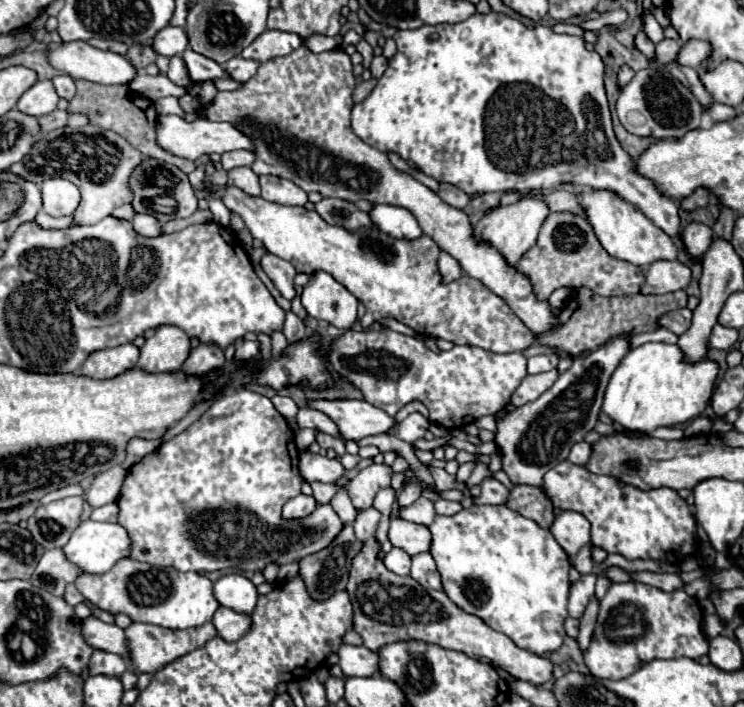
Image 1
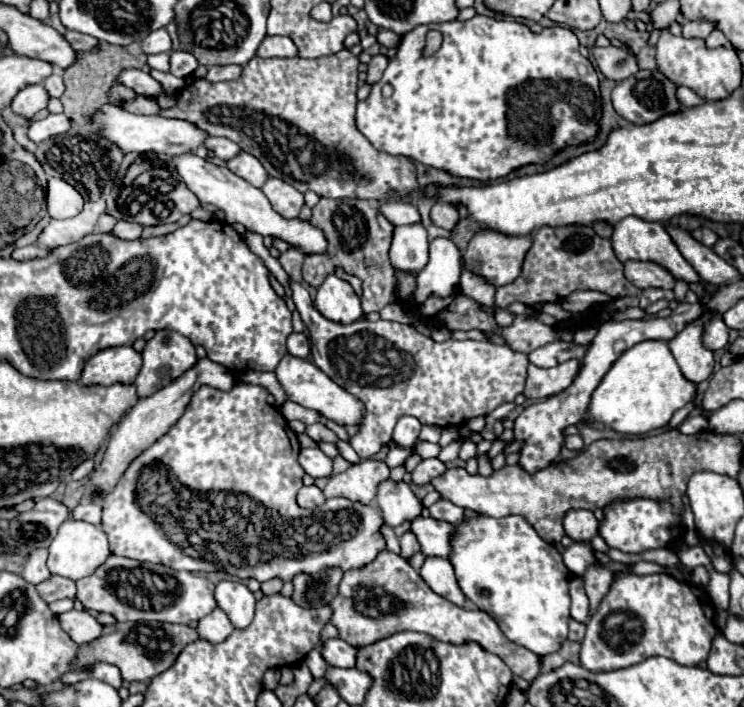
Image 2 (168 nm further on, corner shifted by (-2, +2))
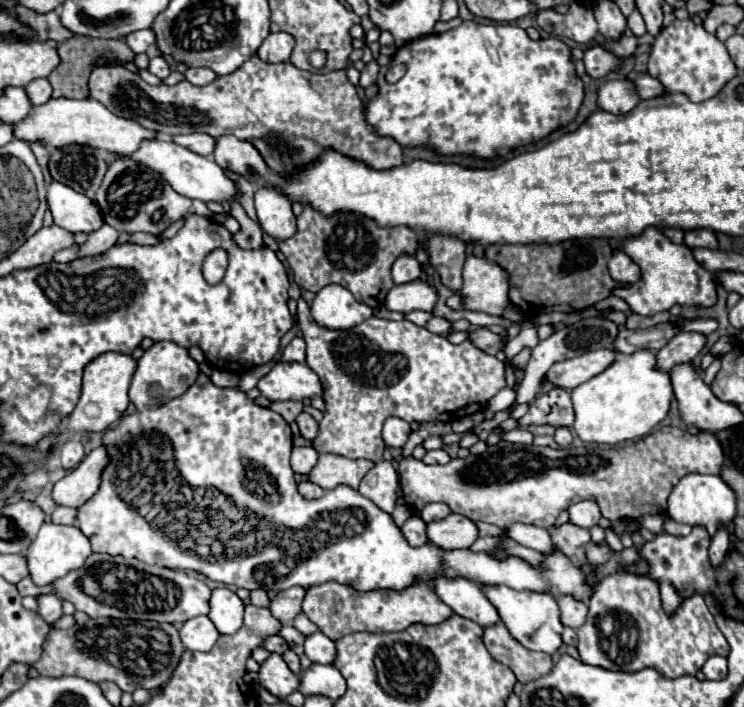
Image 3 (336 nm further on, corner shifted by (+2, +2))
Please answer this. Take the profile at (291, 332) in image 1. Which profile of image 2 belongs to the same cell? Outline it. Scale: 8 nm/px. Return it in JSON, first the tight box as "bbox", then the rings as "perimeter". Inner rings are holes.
{"bbox":[287,333,311,359],"perimeter":[[[291,333],[289,339],[287,339],[287,351],[289,351],[293,357],[305,359],[305,357],[311,353],[309,339],[307,339],[303,333]]]}

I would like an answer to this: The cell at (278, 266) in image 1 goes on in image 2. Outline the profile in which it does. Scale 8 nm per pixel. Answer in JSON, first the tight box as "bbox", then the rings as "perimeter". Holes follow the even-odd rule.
{"bbox":[291,281,529,459],"perimeter":[[[291,281],[291,289],[293,289],[297,311],[311,335],[313,363],[321,367],[321,371],[329,375],[339,387],[343,387],[347,393],[351,393],[365,405],[367,413],[359,423],[357,437],[349,439],[349,445],[355,449],[355,453],[361,459],[369,459],[371,455],[379,453],[383,445],[389,443],[393,427],[397,419],[403,415],[417,417],[423,425],[437,425],[437,427],[463,425],[473,417],[487,415],[501,403],[513,401],[525,387],[527,365],[529,365],[525,353],[517,353],[505,345],[495,345],[489,341],[473,341],[473,339],[465,339],[465,341],[447,339],[443,343],[435,343],[431,337],[421,335],[413,325],[403,325],[383,319],[375,323],[371,321],[355,321],[349,325],[335,323],[325,319],[313,307],[309,291],[301,283]]]}

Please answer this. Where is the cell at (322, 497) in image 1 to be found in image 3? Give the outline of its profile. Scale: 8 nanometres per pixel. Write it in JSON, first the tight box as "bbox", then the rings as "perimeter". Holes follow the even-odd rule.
{"bbox":[309,453,373,491],"perimeter":[[[323,453],[319,455],[319,463],[315,465],[313,473],[309,473],[309,481],[325,491],[335,489],[337,485],[349,485],[353,489],[359,489],[361,479],[369,469],[373,469],[373,465],[373,461],[365,459],[353,461],[335,453]]]}

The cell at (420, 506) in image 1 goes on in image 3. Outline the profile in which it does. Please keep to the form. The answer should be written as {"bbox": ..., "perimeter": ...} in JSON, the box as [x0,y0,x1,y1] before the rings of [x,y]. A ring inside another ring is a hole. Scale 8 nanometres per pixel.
{"bbox":[359,461,399,513],"perimeter":[[[379,461],[361,481],[359,493],[367,495],[385,513],[393,513],[397,505],[399,475],[389,461]]]}

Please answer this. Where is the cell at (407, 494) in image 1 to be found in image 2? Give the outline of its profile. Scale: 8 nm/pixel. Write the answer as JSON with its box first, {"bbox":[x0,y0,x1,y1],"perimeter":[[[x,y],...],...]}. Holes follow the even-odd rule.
{"bbox":[411,457,447,485],"perimeter":[[[431,457],[431,459],[423,459],[423,461],[415,467],[415,471],[411,473],[411,477],[413,477],[413,481],[415,481],[417,485],[425,485],[425,483],[429,483],[433,477],[437,477],[437,475],[441,475],[441,473],[445,473],[445,471],[447,471],[445,463],[439,461],[437,457]]]}

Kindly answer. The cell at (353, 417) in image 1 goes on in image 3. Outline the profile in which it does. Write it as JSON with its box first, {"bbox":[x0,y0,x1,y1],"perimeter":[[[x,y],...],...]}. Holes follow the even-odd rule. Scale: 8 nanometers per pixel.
{"bbox":[257,361,323,401],"perimeter":[[[279,361],[257,387],[269,401],[305,401],[323,397],[323,385],[317,373],[305,363]]]}

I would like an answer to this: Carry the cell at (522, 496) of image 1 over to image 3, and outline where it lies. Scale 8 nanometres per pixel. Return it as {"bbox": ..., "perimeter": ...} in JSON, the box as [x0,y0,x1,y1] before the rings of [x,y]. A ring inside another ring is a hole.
{"bbox":[399,427,723,529],"perimeter":[[[661,427],[651,435],[623,445],[623,447],[567,447],[567,449],[549,449],[535,445],[513,445],[501,441],[495,447],[487,447],[487,451],[479,457],[469,455],[467,459],[451,459],[447,465],[423,465],[413,457],[405,457],[399,463],[401,489],[409,507],[421,511],[427,503],[443,501],[451,507],[453,513],[465,515],[471,521],[493,523],[501,529],[509,529],[513,523],[527,523],[535,527],[549,529],[557,515],[569,509],[577,501],[593,499],[603,517],[609,521],[617,519],[637,519],[641,515],[661,515],[667,511],[667,499],[677,481],[689,473],[711,473],[719,475],[723,467],[723,449],[719,439],[713,433],[689,433],[677,427]]]}

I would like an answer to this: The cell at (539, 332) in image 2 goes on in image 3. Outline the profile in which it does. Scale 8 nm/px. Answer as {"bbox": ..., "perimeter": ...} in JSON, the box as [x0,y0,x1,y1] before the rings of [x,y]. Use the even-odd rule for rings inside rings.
{"bbox":[471,327,509,355],"perimeter":[[[483,327],[483,329],[477,329],[477,331],[471,331],[471,341],[479,349],[483,349],[485,353],[497,355],[501,351],[501,345],[505,345],[509,341],[509,337],[501,337],[501,335],[497,335],[497,333]]]}

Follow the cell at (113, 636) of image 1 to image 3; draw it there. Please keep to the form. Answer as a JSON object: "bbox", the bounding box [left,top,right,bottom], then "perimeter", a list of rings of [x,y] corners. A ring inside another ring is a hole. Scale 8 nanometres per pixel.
{"bbox":[37,595,63,625],"perimeter":[[[45,595],[45,597],[37,597],[39,601],[39,615],[53,625],[57,619],[63,617],[63,607],[61,607],[61,599],[55,595]]]}

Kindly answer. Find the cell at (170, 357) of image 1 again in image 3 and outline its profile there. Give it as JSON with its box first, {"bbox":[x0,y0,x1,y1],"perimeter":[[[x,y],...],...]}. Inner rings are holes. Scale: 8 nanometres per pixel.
{"bbox":[129,341,199,411],"perimeter":[[[173,341],[153,343],[153,347],[147,349],[145,355],[137,361],[137,371],[129,387],[129,399],[137,407],[137,411],[165,405],[165,401],[171,401],[173,397],[179,397],[181,393],[185,393],[185,389],[193,385],[197,375],[199,375],[199,365],[191,359],[185,347]]]}

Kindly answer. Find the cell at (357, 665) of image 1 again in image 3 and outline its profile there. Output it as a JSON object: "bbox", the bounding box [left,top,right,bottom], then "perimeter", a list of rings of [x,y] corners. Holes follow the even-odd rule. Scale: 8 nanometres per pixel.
{"bbox":[305,631,337,663],"perimeter":[[[317,631],[317,633],[307,637],[307,641],[305,641],[305,655],[313,663],[331,663],[337,657],[335,641],[331,641],[321,631]]]}

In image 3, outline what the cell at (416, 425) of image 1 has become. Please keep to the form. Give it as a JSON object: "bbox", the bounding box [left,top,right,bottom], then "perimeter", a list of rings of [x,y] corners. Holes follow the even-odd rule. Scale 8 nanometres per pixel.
{"bbox":[383,417,411,449],"perimeter":[[[389,417],[385,421],[385,425],[383,425],[383,441],[389,447],[401,449],[407,443],[409,433],[411,433],[409,423],[403,421],[403,419],[399,419],[399,417]]]}

